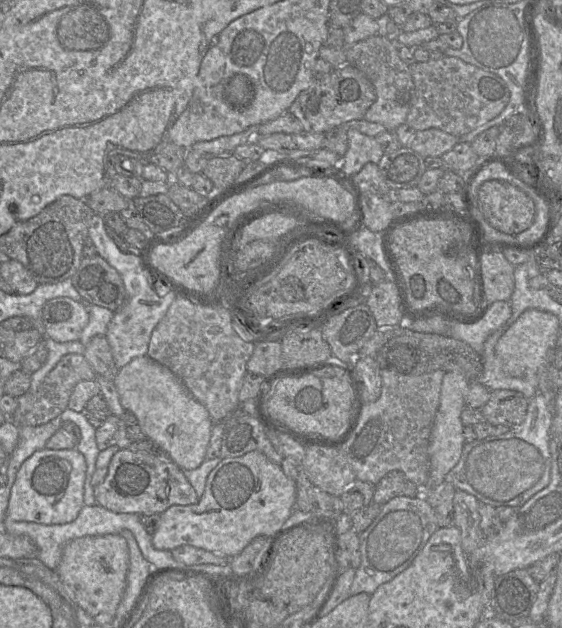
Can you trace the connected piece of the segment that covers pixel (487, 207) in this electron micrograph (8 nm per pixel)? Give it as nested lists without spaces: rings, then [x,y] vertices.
[[[485,181],[479,188],[478,202],[486,222],[505,234],[519,234],[535,219],[533,200],[506,181]]]

